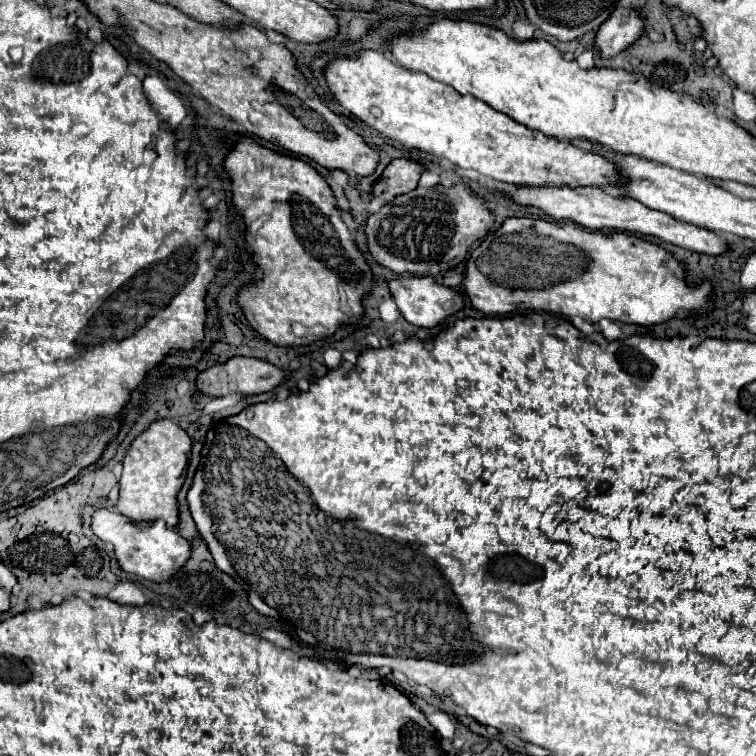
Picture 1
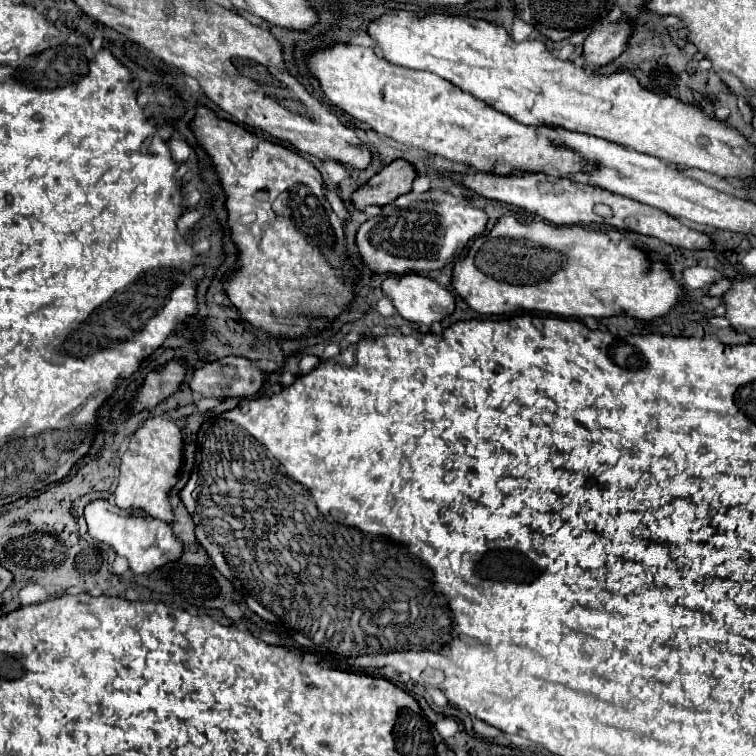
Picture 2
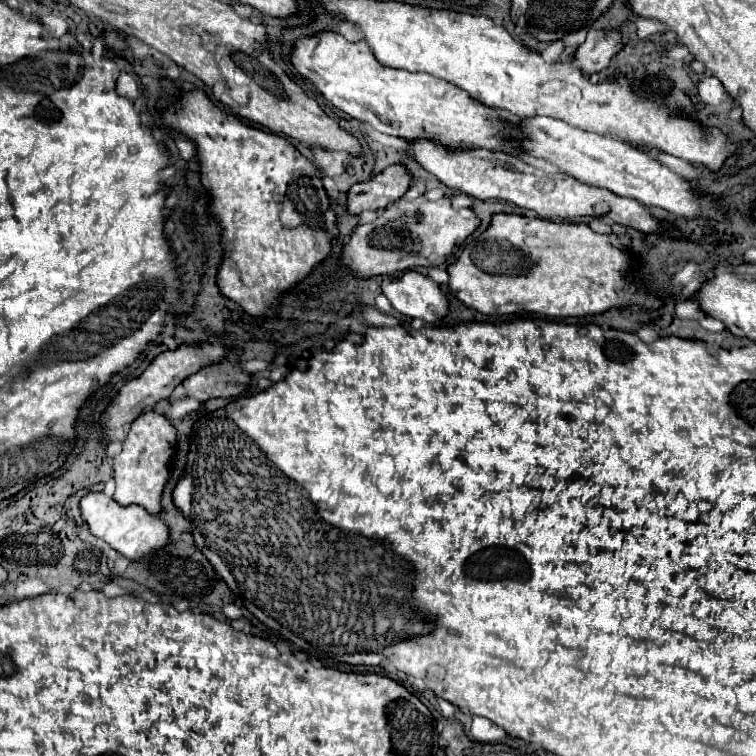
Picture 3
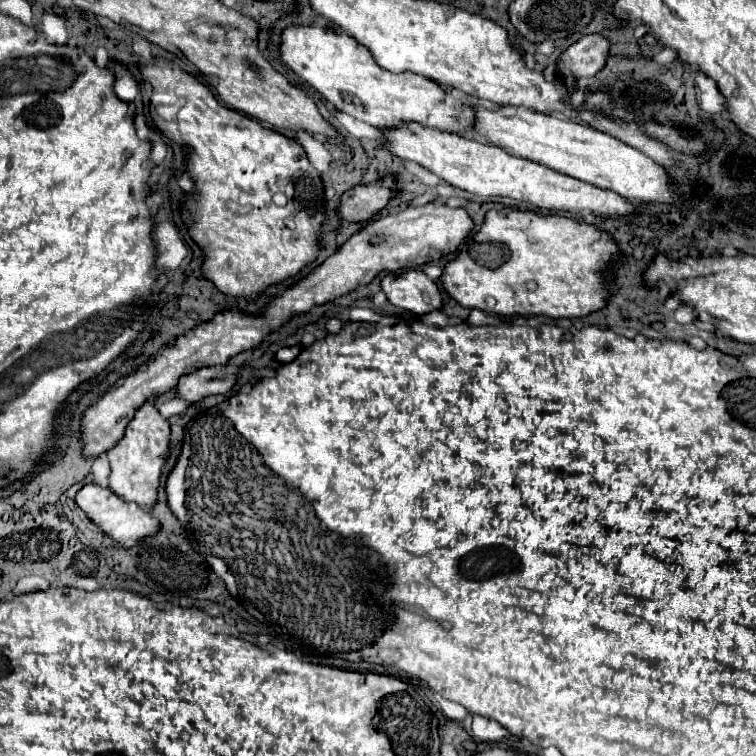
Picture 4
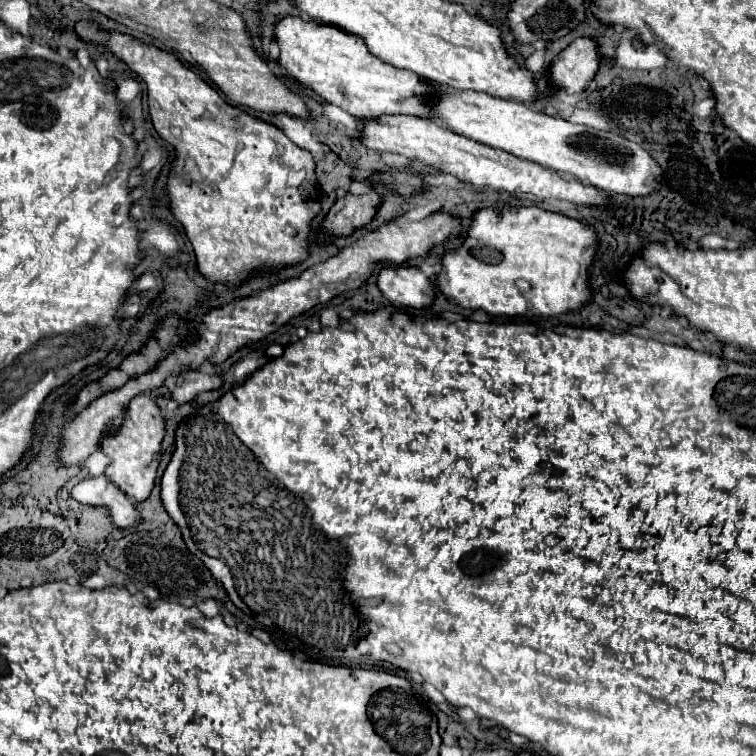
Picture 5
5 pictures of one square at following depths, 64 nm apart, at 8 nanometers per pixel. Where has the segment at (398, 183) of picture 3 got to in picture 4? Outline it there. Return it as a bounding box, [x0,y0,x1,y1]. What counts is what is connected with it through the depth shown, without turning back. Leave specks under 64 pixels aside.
[338,178,394,222]

